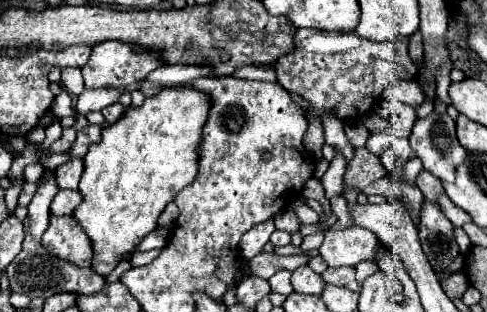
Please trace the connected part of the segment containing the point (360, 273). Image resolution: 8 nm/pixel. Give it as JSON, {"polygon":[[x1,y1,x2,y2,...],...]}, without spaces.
{"polygon":[[363,261,363,263,359,263,357,267,355,267,355,271,357,271,357,275,355,275,355,279,359,279,361,283,371,275,371,273,375,273,379,269,379,265,375,265,375,263,371,263,371,261]]}

